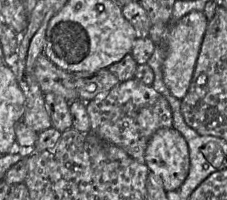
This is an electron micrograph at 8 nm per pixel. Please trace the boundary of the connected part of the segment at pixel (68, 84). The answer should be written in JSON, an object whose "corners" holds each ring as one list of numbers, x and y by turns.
{"corners":[[44,54,37,58,34,74,44,94,55,93,68,102,79,100,75,86,75,74,59,68]]}

